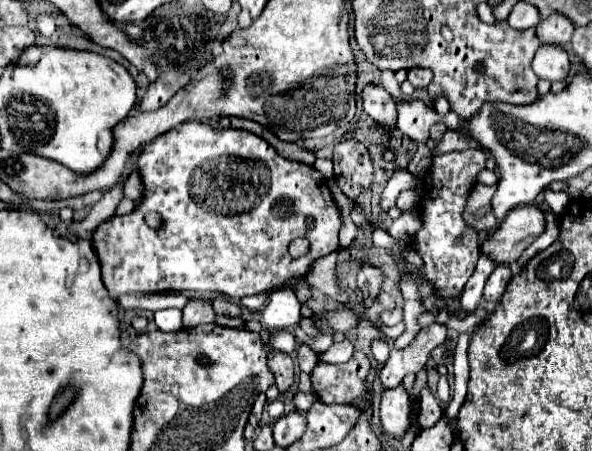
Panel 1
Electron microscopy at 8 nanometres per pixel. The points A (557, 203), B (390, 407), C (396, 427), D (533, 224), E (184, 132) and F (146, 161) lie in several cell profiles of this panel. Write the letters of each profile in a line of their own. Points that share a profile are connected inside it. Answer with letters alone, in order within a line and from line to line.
A
B C
D
E F

